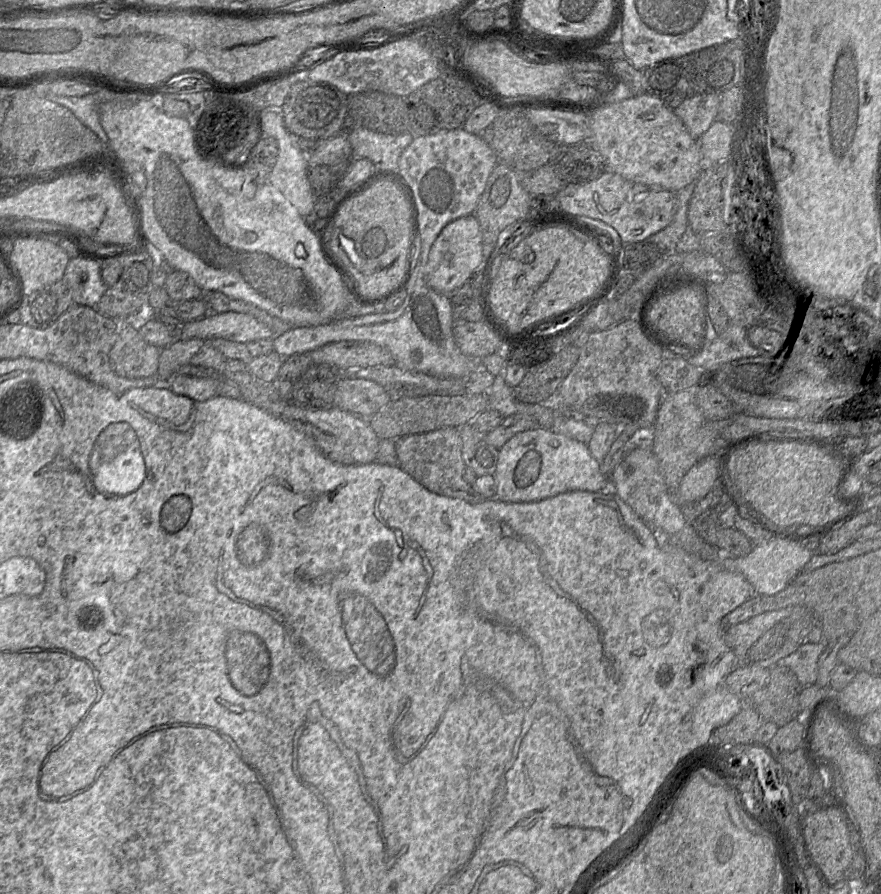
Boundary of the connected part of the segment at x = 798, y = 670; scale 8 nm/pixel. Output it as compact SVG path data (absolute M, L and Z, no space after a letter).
M824 640L817 643L805 641L796 651L776 664L783 664L791 669L801 687L814 685L818 676L818 660L825 647Z

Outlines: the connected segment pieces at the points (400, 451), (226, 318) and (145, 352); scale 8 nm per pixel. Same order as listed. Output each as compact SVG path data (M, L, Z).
M446 427L421 434L407 435L395 440L399 467L426 489L439 495L463 499L471 504L486 500L464 479L466 465L462 458L459 428Z
M238 312L210 313L204 318L181 324L180 340L226 339L238 343L273 339L272 330L249 314Z
M120 325L118 338L109 359L119 376L129 379L147 378L156 374L161 349L148 344L131 325Z

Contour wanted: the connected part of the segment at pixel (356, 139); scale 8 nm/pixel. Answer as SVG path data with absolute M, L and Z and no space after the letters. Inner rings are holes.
M356 127L349 132L341 133L346 134L351 144L352 158L367 158L374 164L375 169L380 169L381 171L398 169L400 155L414 139L413 134L409 131L398 135L390 135L374 132L364 127Z

